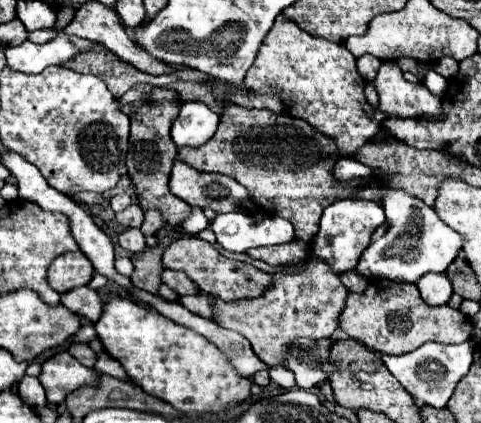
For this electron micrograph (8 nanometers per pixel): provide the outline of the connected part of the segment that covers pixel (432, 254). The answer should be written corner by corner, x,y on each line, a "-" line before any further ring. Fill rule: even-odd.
385,188
381,206
387,216
387,230
383,238
371,244
357,264
357,272
365,278
387,278
393,282
415,284
429,272
443,272
461,250
461,236
441,222
431,206
407,194
405,190

